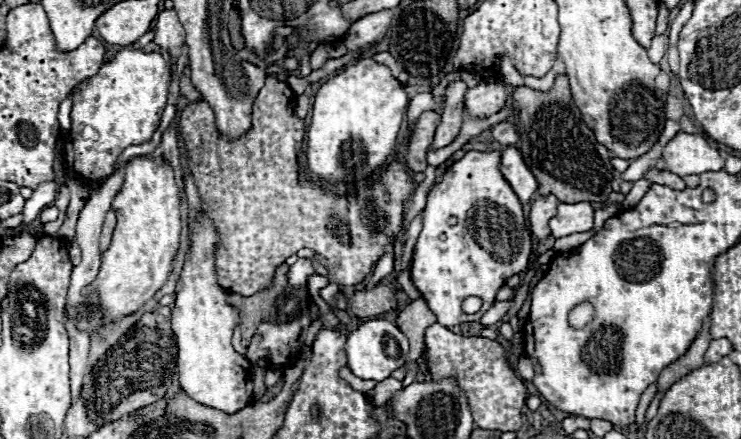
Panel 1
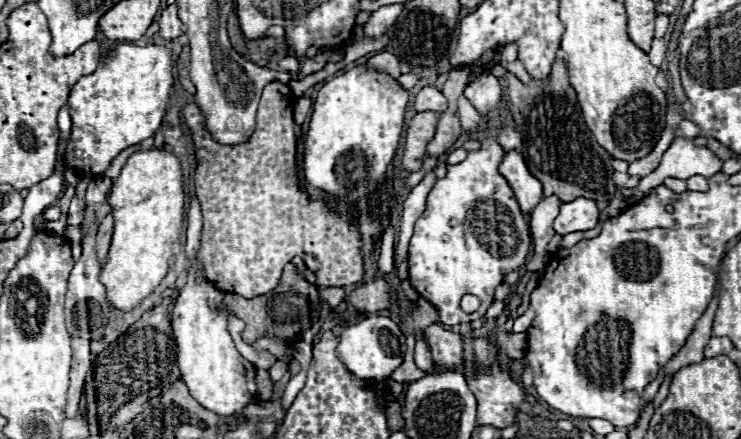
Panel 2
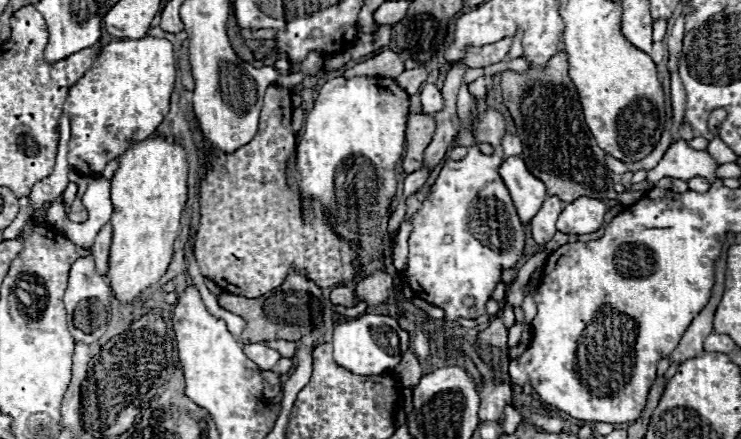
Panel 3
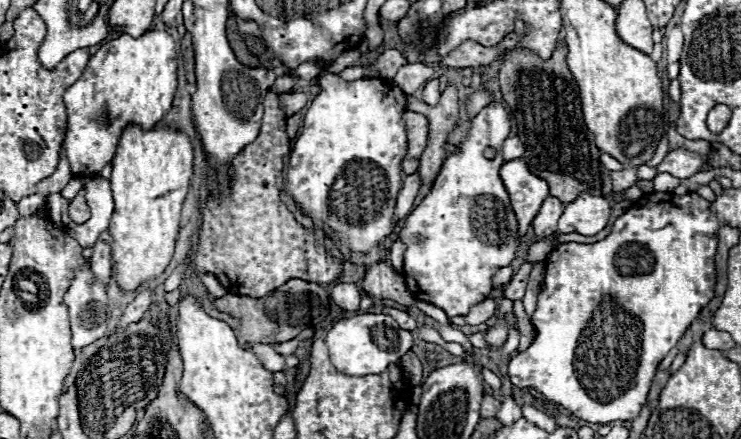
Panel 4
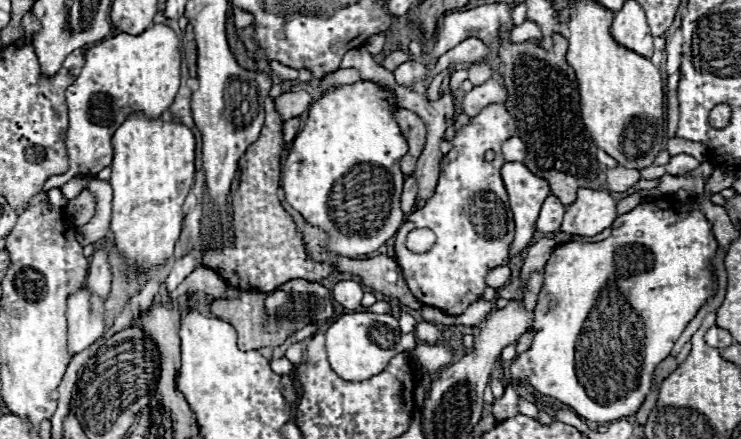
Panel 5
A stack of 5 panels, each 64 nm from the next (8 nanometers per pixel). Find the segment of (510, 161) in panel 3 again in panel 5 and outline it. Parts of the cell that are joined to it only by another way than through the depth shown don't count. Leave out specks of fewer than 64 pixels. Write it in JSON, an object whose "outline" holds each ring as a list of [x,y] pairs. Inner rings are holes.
{"outline":[[[506,162],[502,166],[502,180],[508,190],[508,202],[516,224],[514,242],[510,244],[510,258],[514,258],[530,246],[536,230],[536,218],[542,202],[550,194],[550,186],[544,178],[532,174],[524,164]]]}

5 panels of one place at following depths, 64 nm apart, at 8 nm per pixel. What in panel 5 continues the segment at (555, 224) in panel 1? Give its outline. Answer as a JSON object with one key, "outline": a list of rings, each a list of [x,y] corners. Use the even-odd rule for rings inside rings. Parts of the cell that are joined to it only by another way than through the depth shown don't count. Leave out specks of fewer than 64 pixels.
{"outline":[[[580,188],[576,202],[570,204],[564,214],[560,230],[580,236],[596,236],[610,228],[616,216],[616,198],[610,190]]]}

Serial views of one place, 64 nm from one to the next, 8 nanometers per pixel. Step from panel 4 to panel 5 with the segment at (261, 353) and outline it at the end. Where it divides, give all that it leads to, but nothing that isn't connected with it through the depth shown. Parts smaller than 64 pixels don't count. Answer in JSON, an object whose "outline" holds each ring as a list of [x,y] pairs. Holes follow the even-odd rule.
{"outline":[[[282,358],[282,360],[270,360],[270,366],[272,366],[272,370],[276,372],[276,374],[280,374],[280,376],[290,376],[290,372],[292,372],[292,362],[288,362],[286,358]]]}

